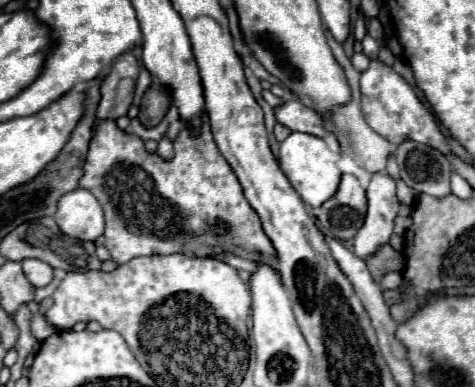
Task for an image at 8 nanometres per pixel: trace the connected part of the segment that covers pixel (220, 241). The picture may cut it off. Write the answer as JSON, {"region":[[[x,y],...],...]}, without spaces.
{"region":[[[202,113],[202,135],[192,137],[190,129],[182,129],[174,141],[174,159],[164,161],[156,153],[148,153],[144,149],[144,141],[136,135],[128,135],[116,127],[114,121],[102,121],[98,125],[90,149],[84,163],[84,175],[80,177],[80,185],[92,191],[100,205],[104,207],[106,219],[106,249],[110,251],[116,263],[126,263],[140,255],[168,255],[168,253],[184,253],[194,257],[214,255],[214,249],[228,251],[244,259],[256,261],[262,257],[268,265],[276,265],[276,253],[270,239],[264,235],[260,219],[250,203],[244,199],[242,187],[226,163],[226,159],[218,153],[210,127],[208,117]]]}

